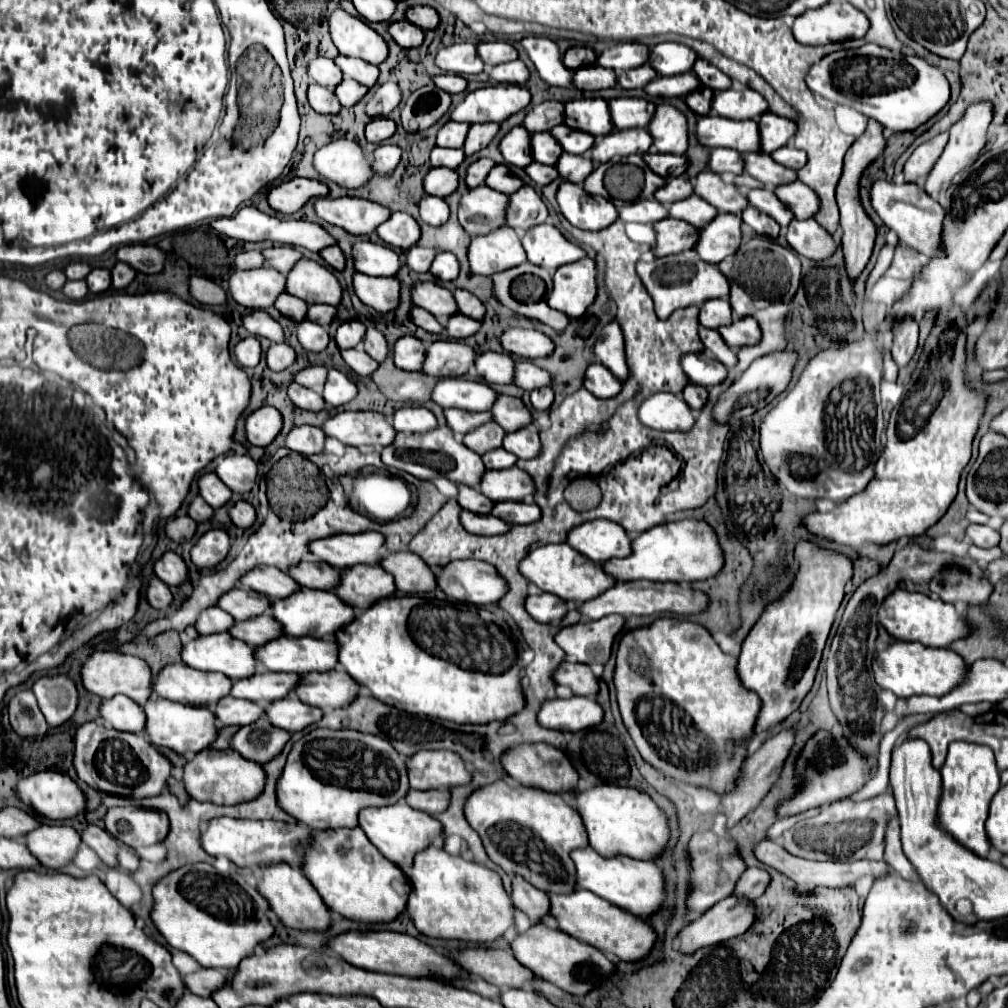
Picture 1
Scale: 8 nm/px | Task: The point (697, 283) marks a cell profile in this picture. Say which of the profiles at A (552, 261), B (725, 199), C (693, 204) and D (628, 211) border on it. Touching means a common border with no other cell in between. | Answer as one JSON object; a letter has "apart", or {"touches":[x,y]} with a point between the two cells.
{"A":"apart","B":"apart","C":"apart","D":"apart"}

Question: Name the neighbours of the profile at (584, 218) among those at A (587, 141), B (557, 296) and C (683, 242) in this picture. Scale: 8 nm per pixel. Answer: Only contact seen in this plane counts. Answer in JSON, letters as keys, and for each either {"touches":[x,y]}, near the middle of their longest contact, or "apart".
{"A":"apart","B":"apart","C":"apart"}

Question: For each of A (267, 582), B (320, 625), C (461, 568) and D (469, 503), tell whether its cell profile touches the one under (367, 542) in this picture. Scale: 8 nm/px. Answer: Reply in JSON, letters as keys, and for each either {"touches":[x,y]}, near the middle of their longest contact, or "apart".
{"A":"apart","B":"apart","C":"apart","D":"apart"}

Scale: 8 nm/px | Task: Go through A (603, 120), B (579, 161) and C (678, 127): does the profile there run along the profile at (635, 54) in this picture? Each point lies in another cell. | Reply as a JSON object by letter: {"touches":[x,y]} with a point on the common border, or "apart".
{"A":"apart","B":"apart","C":"apart"}

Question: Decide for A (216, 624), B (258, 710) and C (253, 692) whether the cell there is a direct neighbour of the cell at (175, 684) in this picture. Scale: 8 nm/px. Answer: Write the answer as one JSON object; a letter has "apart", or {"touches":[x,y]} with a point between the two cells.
{"A":"apart","B":{"touches":[219,700]},"C":{"touches":[231,687]}}

